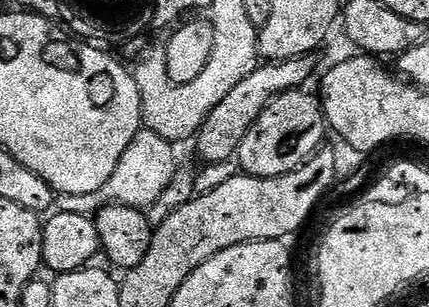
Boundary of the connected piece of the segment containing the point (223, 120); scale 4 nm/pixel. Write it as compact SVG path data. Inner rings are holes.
M309 55L296 60L260 63L259 68L253 70L253 74L249 74L249 78L243 79L216 106L213 114L209 114L209 118L205 118L197 137L199 156L203 159L201 161L213 164L232 159L238 153L245 134L249 134L249 130L255 125L257 118L261 118L263 111L269 106L269 102L273 102L281 94L302 89L306 85L303 83L315 72L315 59L314 55Z

